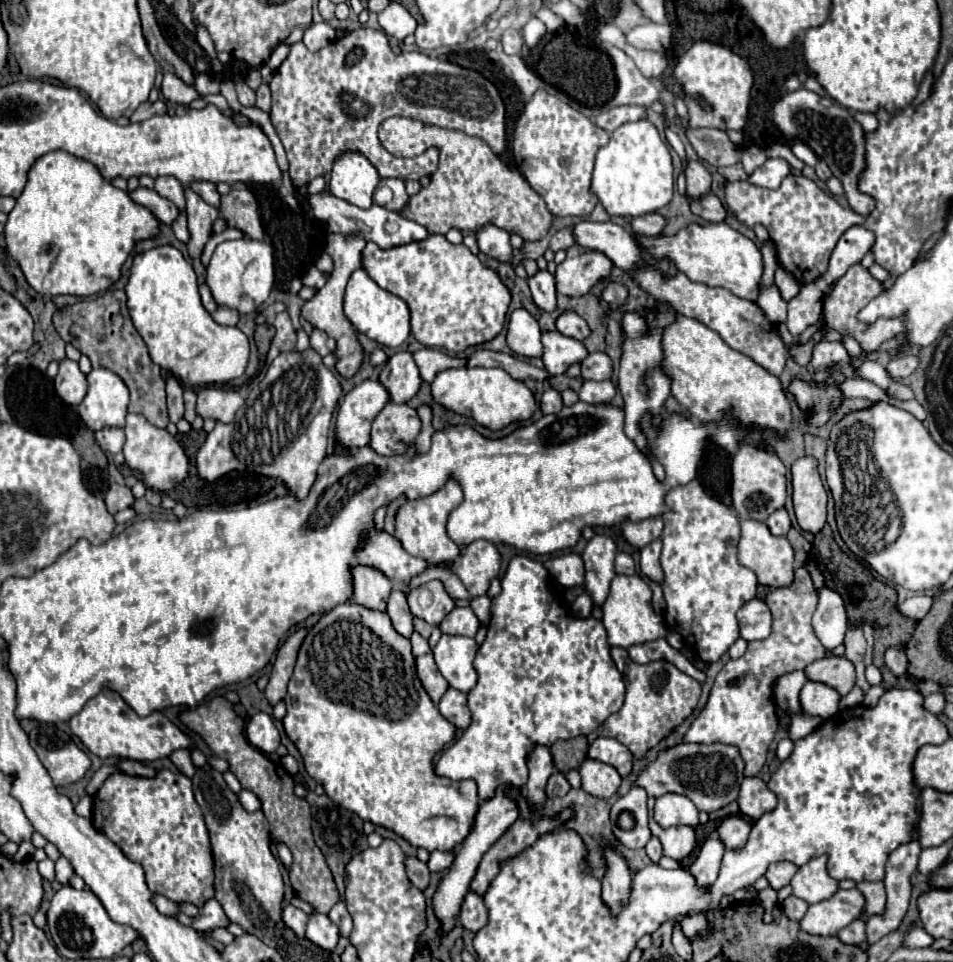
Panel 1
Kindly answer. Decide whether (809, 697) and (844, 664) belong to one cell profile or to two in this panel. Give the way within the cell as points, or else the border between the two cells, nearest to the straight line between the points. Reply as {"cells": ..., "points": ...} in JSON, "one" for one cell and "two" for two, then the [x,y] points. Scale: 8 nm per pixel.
{"cells":"two","points":[[807,681],[824,683],[824,685],[828,685],[828,687],[832,687],[832,689],[835,689],[841,696]]}

